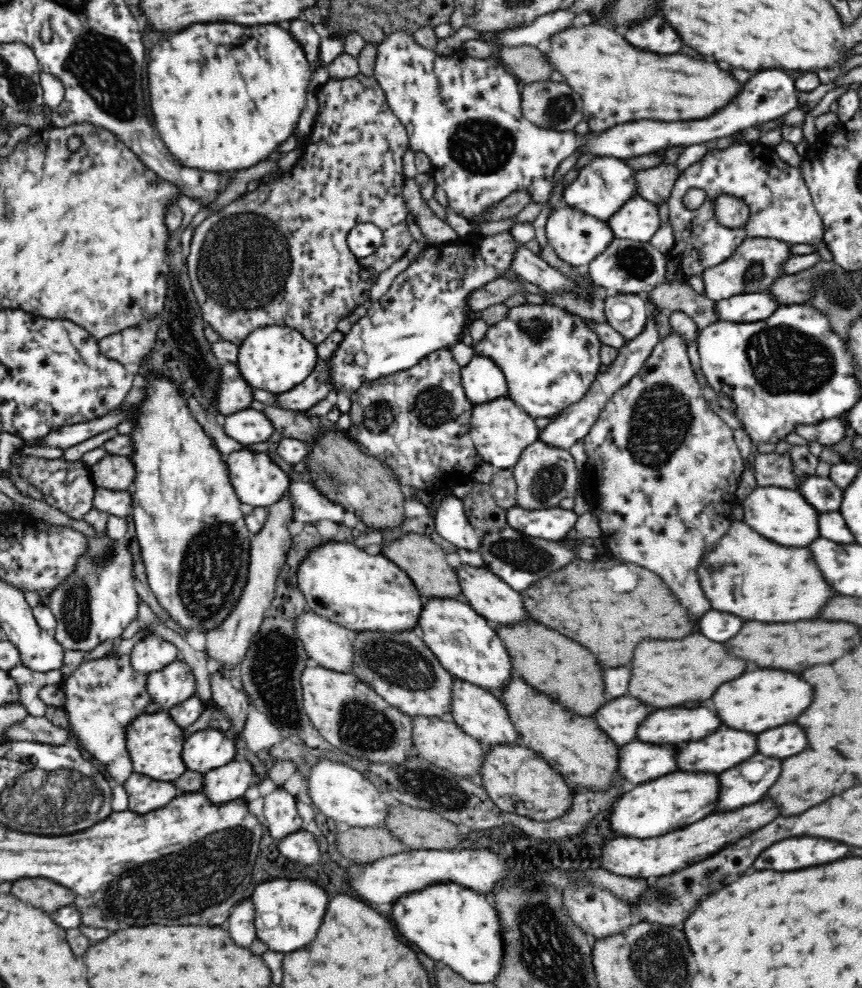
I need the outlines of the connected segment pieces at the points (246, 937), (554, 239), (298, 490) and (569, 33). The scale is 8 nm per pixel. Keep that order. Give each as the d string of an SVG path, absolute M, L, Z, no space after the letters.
M244 900L228 918L228 932L238 946L250 946L256 940L254 904L252 900Z
M571 207L555 209L547 220L545 231L548 248L554 249L560 259L572 266L583 268L590 265L615 239L607 222Z
M292 481L288 495L292 499L293 520L305 524L316 524L318 520L332 520L343 524L345 508L332 502L312 484Z
M606 24L573 25L548 40L550 50L544 55L552 68L562 73L563 82L581 96L588 133L598 134L630 121L702 120L728 106L743 86L716 62L686 54L662 56L640 50L632 46L621 31Z

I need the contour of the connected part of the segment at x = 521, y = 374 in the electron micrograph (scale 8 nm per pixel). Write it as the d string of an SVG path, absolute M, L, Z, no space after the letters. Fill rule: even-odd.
M518 305L507 310L499 321L488 325L485 337L472 347L475 355L494 360L502 369L508 397L514 403L533 419L553 418L567 406L578 402L589 391L596 375L600 374L602 343L582 319L554 305ZM523 320L546 322L548 332L542 334L540 342L518 328L518 322Z

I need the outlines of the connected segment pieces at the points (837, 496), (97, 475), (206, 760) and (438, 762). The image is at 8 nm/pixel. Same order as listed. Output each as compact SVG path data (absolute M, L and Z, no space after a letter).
M808 476L808 478L800 479L800 487L798 492L802 496L808 496L806 500L810 500L810 504L826 514L826 512L838 512L842 502L843 489L836 486L829 477Z
M107 454L89 468L94 486L108 490L130 489L136 475L129 456Z
M207 728L185 738L182 759L186 770L206 774L232 762L236 756L236 740L229 732Z
M414 717L412 718L412 736L418 756L424 760L470 781L474 776L480 774L486 748L470 737L469 734L466 734L454 720L446 717L443 719L438 717Z

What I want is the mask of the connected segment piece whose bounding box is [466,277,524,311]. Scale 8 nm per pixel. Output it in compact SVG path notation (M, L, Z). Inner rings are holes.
M500 277L488 284L484 284L482 288L470 292L468 296L468 304L466 309L470 311L477 311L490 308L494 304L503 304L504 300L508 300L508 297L514 293L524 290L524 285L515 281L512 277Z

